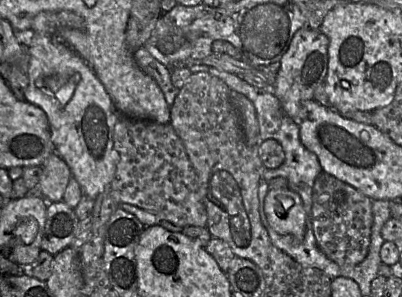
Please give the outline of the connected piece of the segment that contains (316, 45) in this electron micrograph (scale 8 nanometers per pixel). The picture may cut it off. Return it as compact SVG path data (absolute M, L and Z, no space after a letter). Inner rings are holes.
M302 27L294 34L281 58L281 66L274 82L274 95L284 112L299 125L306 117L304 103L314 99L315 89L324 83L328 69L329 39L320 30Z

